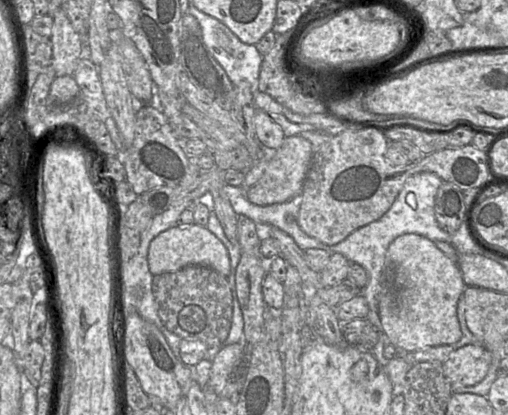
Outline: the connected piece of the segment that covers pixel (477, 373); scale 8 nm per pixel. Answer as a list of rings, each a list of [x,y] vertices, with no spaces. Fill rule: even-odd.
[[[469,344],[450,354],[443,363],[443,372],[450,383],[473,386],[487,375],[491,362],[492,354],[486,347]]]

